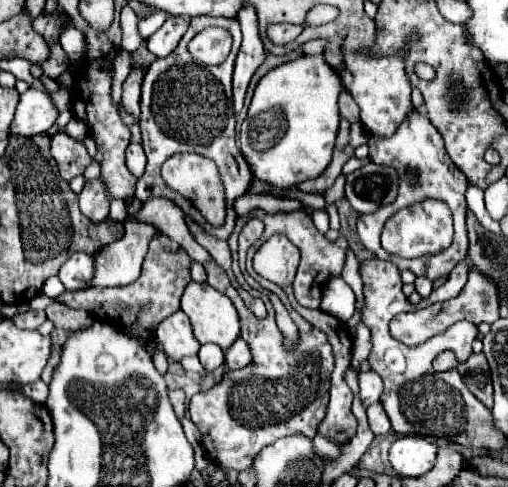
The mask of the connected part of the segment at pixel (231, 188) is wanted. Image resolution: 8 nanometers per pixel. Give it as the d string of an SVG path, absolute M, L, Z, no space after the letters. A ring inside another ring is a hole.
M197 16L191 18L191 24L181 38L179 46L165 58L157 58L143 78L143 94L141 94L141 136L143 136L143 148L147 154L147 170L137 180L135 198L141 202L149 200L151 196L163 196L173 200L185 216L191 216L207 234L227 240L233 232L237 214L233 210L233 204L239 196L243 196L253 180L251 168L247 162L243 162L243 154L235 144L235 112L233 112L233 94L231 94L231 74L233 74L233 62L237 56L237 50L241 46L241 28L237 20L231 18L215 18L215 16ZM205 26L223 26L231 30L233 34L233 48L225 60L225 66L195 66L191 54L187 52L189 40L203 30ZM177 152L195 152L205 158L211 158L221 172L225 194L227 194L227 220L221 228L209 226L185 198L177 198L165 182L161 182L161 164L177 154Z

